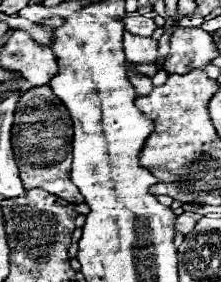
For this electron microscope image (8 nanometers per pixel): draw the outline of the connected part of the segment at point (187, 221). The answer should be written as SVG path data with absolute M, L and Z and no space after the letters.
M182 212L180 216L176 216L174 228L176 228L176 232L180 232L180 234L186 236L186 234L194 228L194 224L196 224L200 218L202 218L200 214L194 214L194 212Z

